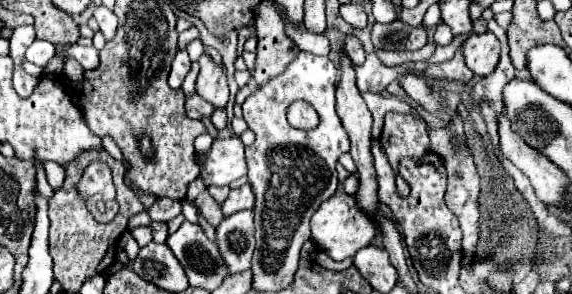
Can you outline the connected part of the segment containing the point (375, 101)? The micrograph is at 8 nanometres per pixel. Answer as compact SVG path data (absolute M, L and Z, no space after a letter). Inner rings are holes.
M364 92L362 98L366 100L368 104L368 110L372 112L374 116L374 124L372 124L372 134L378 136L378 130L382 130L382 118L386 112L410 112L410 114L416 114L406 102L394 98L394 96L380 96L380 94L370 94L370 92Z

